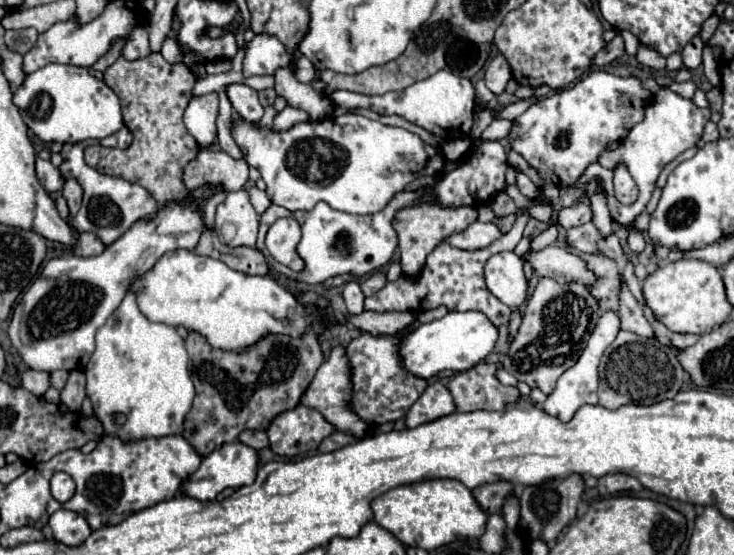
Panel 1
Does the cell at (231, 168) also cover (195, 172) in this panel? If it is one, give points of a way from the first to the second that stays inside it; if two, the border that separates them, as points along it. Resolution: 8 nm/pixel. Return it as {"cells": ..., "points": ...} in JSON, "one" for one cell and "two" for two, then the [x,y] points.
{"cells":"one","points":[[221,165]]}

